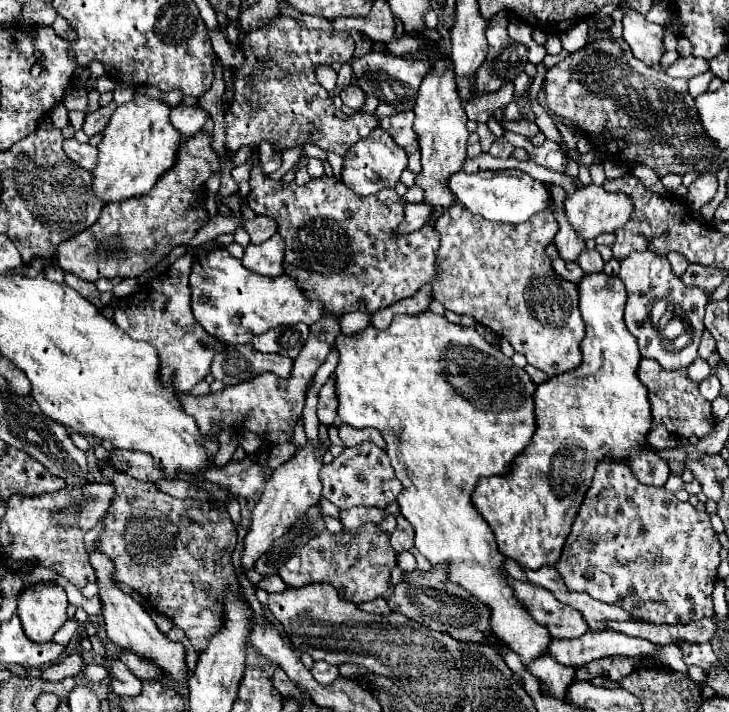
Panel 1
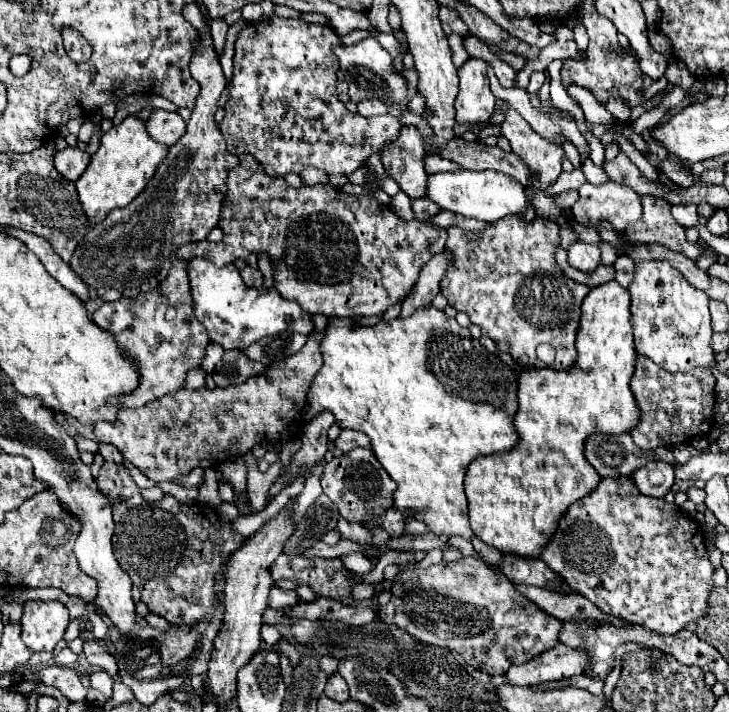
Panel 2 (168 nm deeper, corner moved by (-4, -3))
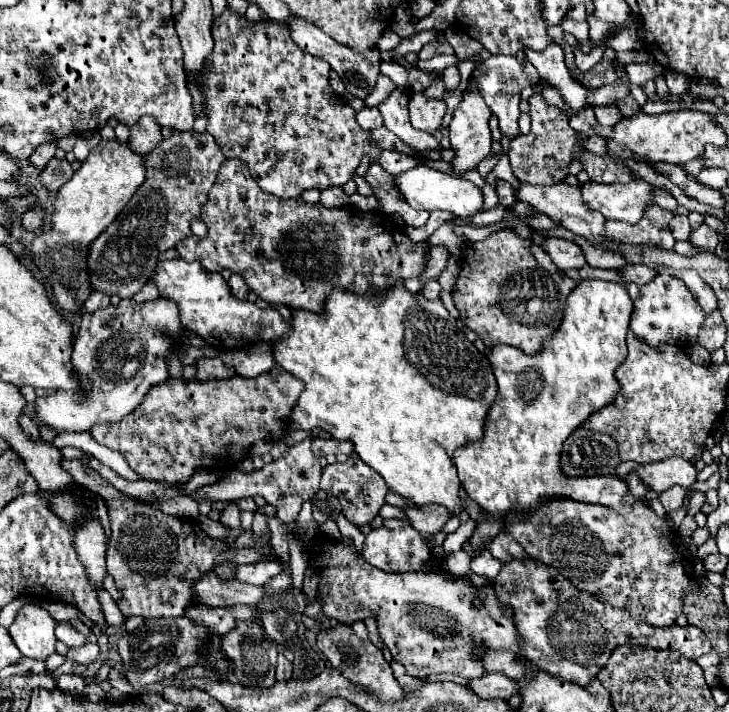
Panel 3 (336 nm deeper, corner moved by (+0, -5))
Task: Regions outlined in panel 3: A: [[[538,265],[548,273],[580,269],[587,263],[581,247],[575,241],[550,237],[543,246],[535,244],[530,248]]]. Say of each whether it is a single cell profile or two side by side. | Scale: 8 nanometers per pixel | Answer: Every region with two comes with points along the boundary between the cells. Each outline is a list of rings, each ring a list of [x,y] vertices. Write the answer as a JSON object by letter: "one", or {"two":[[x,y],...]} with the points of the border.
{"A":{"two":[[543,246],[550,258],[559,270]]}}

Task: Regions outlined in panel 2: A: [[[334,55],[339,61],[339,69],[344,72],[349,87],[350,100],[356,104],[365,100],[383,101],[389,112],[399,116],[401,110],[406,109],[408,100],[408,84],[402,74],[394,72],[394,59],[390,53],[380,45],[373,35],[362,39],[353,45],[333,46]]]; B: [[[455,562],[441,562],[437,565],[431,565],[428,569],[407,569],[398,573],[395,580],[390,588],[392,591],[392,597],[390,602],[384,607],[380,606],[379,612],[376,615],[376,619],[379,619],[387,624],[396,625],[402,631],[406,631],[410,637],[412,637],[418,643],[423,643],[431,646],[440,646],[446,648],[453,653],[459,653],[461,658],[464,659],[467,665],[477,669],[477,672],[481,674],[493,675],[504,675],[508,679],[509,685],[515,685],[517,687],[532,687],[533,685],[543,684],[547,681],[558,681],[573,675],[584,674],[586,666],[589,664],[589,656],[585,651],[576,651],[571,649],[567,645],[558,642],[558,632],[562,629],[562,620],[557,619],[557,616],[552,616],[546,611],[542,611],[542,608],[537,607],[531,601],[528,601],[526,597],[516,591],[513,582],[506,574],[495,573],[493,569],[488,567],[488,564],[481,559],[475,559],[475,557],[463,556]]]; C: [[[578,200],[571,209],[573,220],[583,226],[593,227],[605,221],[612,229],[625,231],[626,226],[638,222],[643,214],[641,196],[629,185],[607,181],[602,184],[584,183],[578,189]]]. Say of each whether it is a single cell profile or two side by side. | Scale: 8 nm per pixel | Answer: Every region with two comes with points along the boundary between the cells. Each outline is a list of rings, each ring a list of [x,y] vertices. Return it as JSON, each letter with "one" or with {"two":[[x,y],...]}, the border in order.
{"A":"one","B":{"two":[[558,642],[525,662],[513,664],[505,673]]},"C":"one"}

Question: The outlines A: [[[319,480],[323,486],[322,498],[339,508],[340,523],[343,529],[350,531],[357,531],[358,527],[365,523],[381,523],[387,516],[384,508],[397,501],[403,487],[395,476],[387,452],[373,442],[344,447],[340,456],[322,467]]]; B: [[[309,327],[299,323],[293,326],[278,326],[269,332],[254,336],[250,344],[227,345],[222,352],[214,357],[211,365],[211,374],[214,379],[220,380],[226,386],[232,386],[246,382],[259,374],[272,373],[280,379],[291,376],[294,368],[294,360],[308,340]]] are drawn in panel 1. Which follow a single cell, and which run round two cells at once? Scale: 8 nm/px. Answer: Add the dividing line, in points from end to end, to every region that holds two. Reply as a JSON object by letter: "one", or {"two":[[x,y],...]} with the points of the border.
{"A":{"two":[[339,509],[357,505],[377,506],[383,509]]},"B":{"two":[[250,343],[265,353],[274,352],[286,355],[292,359]]}}

